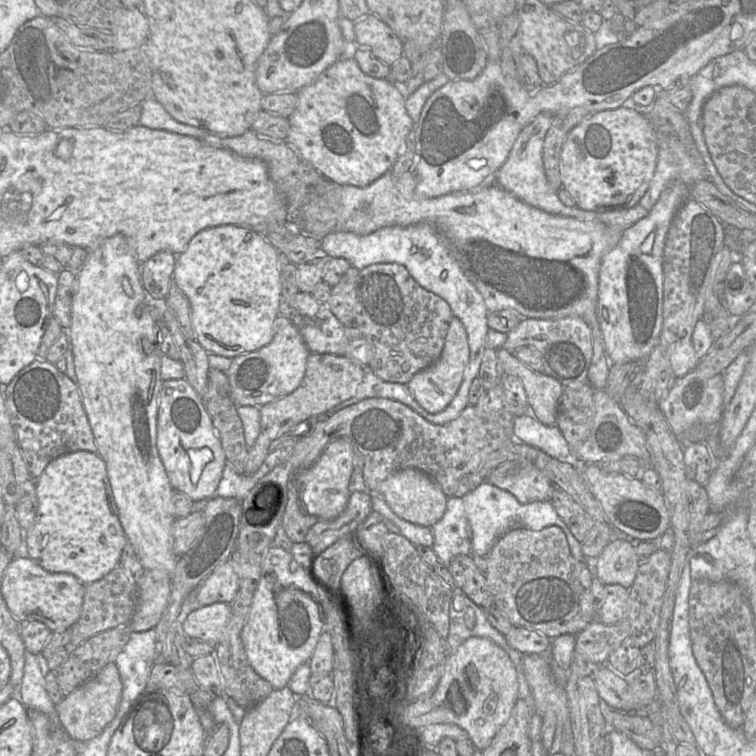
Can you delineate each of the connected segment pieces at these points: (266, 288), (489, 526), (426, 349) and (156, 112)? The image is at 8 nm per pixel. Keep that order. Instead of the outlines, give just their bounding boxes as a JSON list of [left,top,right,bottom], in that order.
[[172,224,281,358],[432,481,587,568],[355,263,453,384],[138,98,210,139]]

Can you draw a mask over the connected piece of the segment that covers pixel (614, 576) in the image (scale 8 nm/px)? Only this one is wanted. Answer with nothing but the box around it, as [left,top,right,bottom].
[595,538,639,589]

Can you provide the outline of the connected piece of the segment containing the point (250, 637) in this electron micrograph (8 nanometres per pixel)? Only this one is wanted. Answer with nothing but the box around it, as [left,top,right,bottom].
[241,546,324,690]

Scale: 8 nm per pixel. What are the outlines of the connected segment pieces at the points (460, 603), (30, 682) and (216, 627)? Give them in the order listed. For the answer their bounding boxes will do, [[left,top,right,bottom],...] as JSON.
[[445,587,542,741],[11,650,61,728],[182,602,230,645]]

